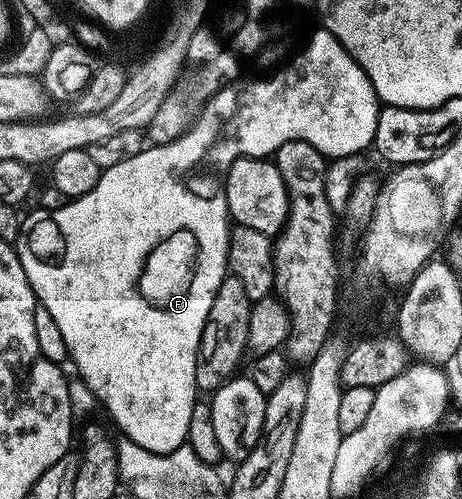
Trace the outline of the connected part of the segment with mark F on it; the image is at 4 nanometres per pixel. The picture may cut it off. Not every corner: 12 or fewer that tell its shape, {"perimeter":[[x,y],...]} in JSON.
{"perimeter":[[317,30],[190,128],[34,209],[35,300],[115,425],[186,443],[226,171],[373,144]]}

